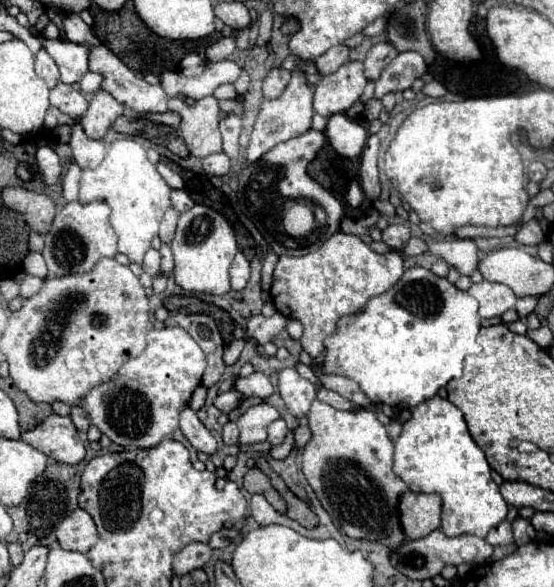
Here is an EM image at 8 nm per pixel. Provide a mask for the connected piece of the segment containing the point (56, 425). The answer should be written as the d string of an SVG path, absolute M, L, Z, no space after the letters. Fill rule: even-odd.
M53 413L37 429L23 433L21 439L47 457L53 457L55 461L65 465L77 465L85 459L85 445L79 439L71 417Z

